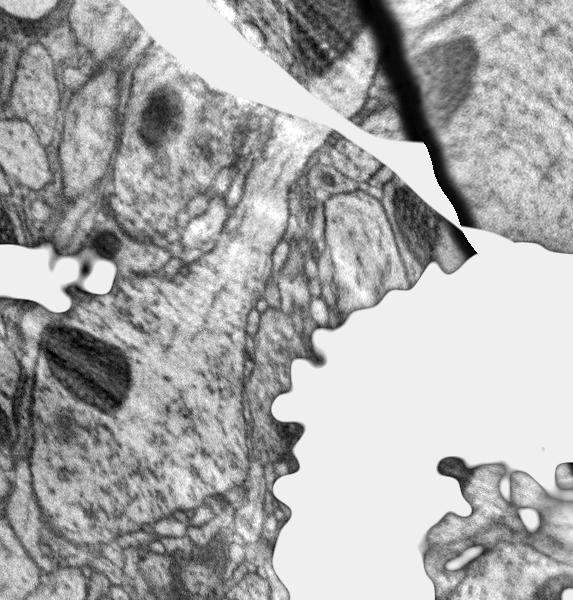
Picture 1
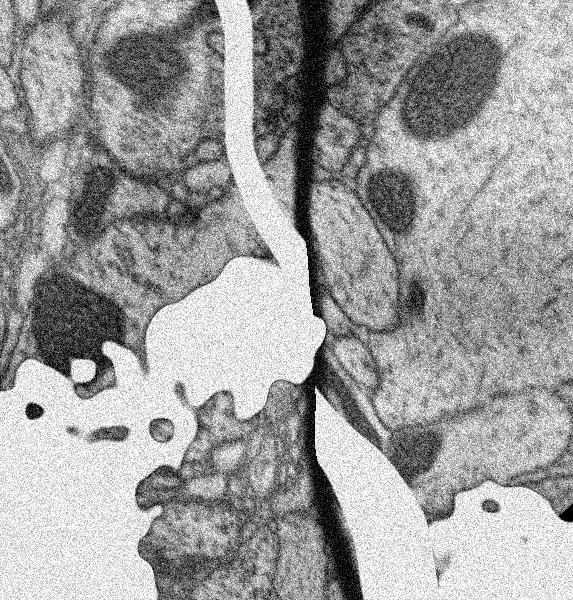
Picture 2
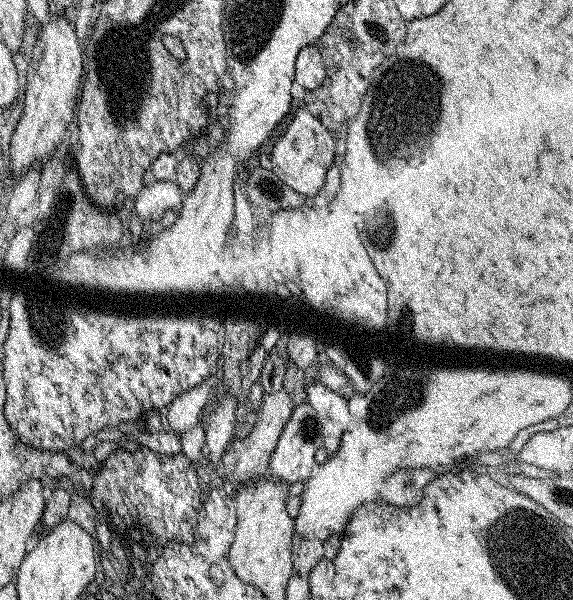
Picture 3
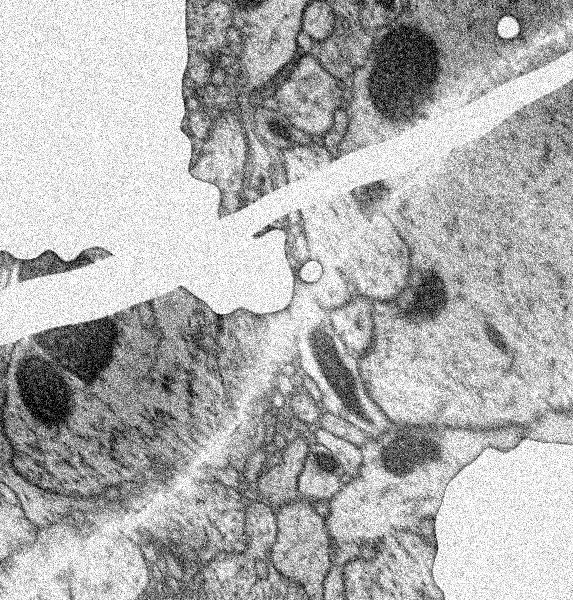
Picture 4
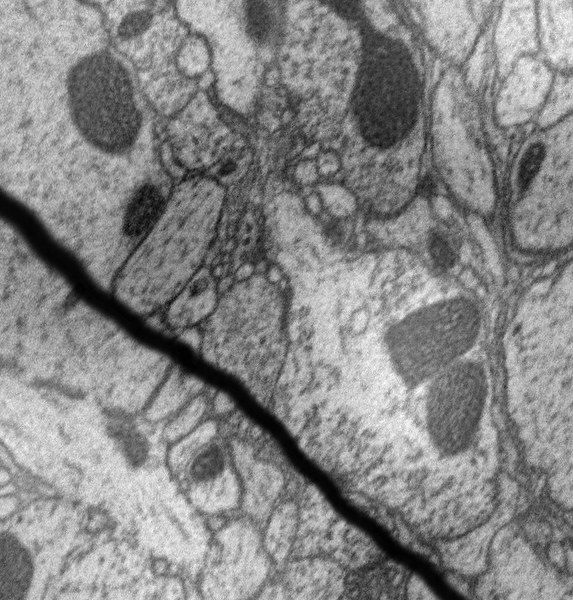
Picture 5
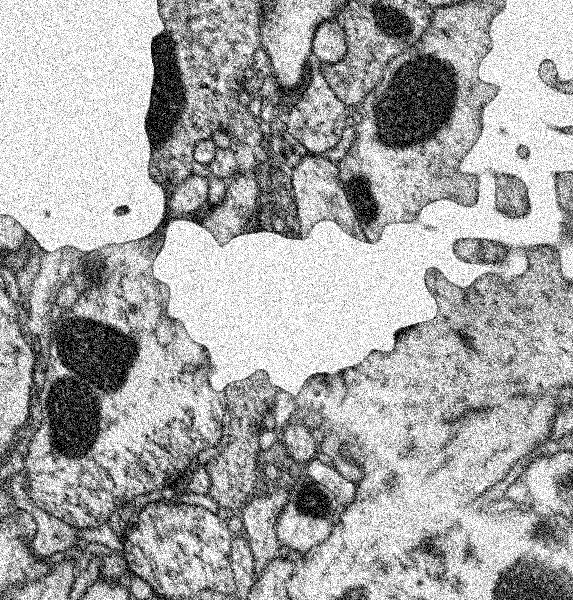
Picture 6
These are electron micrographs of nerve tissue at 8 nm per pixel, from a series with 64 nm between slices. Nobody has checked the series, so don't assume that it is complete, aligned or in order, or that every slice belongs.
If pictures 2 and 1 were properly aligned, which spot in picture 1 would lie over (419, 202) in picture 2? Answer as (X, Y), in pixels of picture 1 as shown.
(443, 236)

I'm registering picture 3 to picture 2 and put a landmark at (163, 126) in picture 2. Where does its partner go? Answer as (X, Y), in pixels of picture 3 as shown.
(124, 131)

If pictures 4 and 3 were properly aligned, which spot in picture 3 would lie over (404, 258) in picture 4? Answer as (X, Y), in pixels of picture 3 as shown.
(383, 302)

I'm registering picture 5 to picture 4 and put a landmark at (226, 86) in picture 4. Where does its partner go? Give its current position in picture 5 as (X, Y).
(285, 126)

